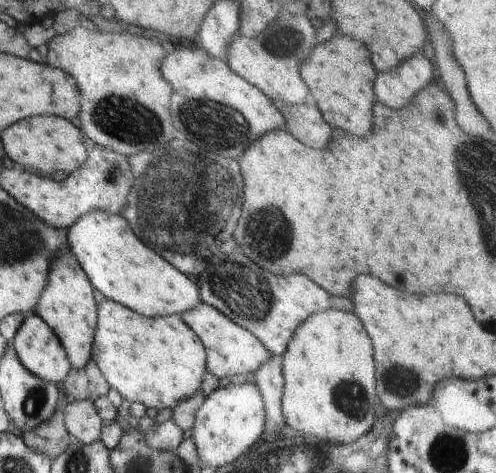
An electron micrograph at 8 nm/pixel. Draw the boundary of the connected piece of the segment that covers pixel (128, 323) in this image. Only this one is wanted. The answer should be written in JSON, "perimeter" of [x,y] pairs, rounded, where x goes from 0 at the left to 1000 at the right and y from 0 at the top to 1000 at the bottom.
{"perimeter":[[[226,634],[196,643],[196,691],[185,729],[183,757],[218,805],[222,820],[236,825],[262,850],[282,850],[315,867],[349,865],[365,846],[383,841],[403,825],[415,786],[417,748],[397,706],[359,668],[296,670],[270,655],[242,647]]]}

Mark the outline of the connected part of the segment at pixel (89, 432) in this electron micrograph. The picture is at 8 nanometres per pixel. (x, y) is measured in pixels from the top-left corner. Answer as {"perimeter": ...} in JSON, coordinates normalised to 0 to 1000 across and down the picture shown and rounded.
{"perimeter":[[[133,846],[127,854],[131,907],[141,922],[169,939],[204,930],[210,899],[183,846]]]}

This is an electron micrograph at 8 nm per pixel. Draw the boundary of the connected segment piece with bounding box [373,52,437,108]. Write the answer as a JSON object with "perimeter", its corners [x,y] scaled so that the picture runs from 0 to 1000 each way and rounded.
{"perimeter":[[[855,112],[813,127],[802,140],[760,154],[752,188],[762,216],[786,228],[815,228],[839,197],[881,161],[875,137]]]}

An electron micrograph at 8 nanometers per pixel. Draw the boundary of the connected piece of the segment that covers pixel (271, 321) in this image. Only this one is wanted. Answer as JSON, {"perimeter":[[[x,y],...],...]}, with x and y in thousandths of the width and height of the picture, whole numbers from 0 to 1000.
{"perimeter":[[[488,533],[468,537],[435,537],[423,562],[401,584],[401,630],[407,638],[438,651],[480,689],[500,698],[536,734],[548,753],[569,753],[595,698],[627,664],[685,651],[714,655],[714,643],[690,626],[665,626],[637,596],[629,596],[613,579],[556,584],[524,571],[512,554],[504,554]]]}

